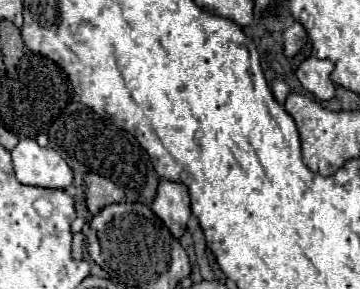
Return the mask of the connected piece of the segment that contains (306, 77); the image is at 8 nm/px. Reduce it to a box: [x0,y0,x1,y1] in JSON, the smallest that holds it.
[295,56,335,102]

